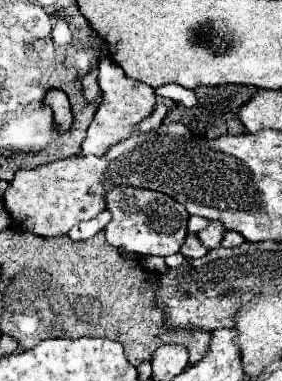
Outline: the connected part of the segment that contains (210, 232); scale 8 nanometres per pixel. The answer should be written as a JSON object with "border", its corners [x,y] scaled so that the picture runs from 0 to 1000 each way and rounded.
{"border":[[[766,577],[766,583],[745,583],[723,604],[709,604],[709,609],[702,609],[702,625],[709,625],[709,635],[716,635],[730,651],[752,656],[752,651],[773,651],[773,646],[780,646],[794,614],[801,614],[801,598]]]}

